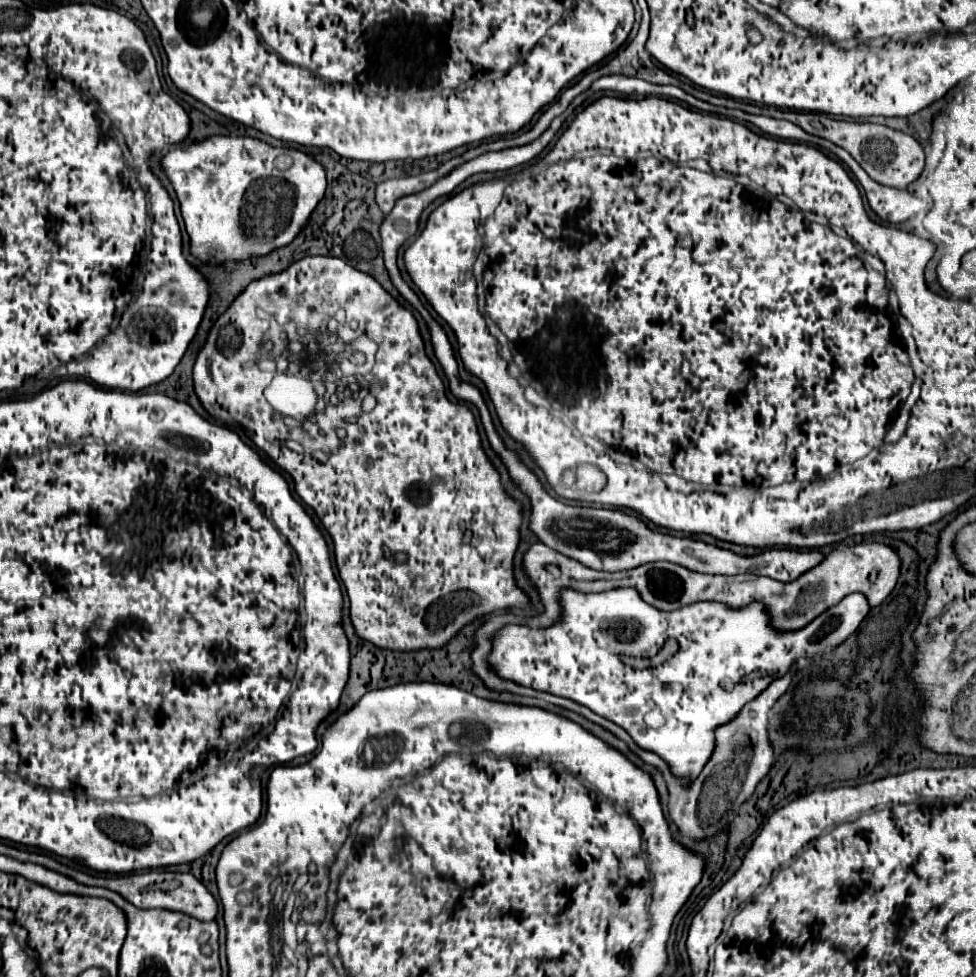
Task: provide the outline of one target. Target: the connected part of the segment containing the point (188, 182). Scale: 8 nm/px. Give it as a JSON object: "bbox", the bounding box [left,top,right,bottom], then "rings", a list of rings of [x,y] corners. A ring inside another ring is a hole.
{"bbox":[161,135,327,265],"rings":[[[213,135],[187,147],[177,145],[161,157],[161,167],[169,183],[173,185],[181,205],[181,217],[189,233],[189,253],[205,265],[225,265],[227,261],[241,263],[247,259],[265,257],[275,249],[287,247],[307,225],[313,209],[323,199],[327,187],[323,165],[309,155],[293,149],[271,147],[251,137]],[[283,153],[293,157],[293,165],[285,171],[279,171],[273,161],[277,155]]]}

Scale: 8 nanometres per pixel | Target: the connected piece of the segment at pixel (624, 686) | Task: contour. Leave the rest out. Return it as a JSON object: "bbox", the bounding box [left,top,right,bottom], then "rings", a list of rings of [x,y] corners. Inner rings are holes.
{"bbox":[487,587,869,781],"rings":[[[617,587],[611,591],[603,591],[603,593],[581,593],[575,589],[561,589],[561,597],[559,597],[559,605],[561,605],[561,617],[557,623],[553,623],[553,627],[527,627],[527,625],[503,625],[493,637],[491,637],[491,653],[487,657],[489,667],[493,669],[495,675],[513,681],[517,685],[523,687],[531,687],[535,691],[545,691],[557,697],[565,697],[571,699],[583,707],[589,707],[593,713],[597,713],[599,717],[605,717],[609,721],[613,721],[615,725],[623,727],[631,739],[647,751],[657,753],[665,763],[669,763],[669,769],[675,777],[679,779],[687,779],[693,781],[699,773],[701,767],[705,767],[705,763],[709,761],[709,757],[713,755],[715,749],[715,729],[721,725],[727,725],[727,721],[733,721],[733,717],[737,717],[737,713],[749,703],[753,701],[753,697],[757,697],[761,691],[765,691],[769,687],[769,683],[773,683],[775,679],[783,677],[793,665],[797,665],[799,659],[813,659],[817,653],[823,653],[829,647],[837,647],[841,645],[859,625],[861,621],[867,617],[869,613],[869,605],[867,599],[861,593],[853,593],[847,595],[841,603],[837,603],[835,607],[827,609],[825,613],[821,613],[819,617],[815,617],[809,625],[805,625],[805,629],[797,629],[797,631],[779,631],[771,625],[771,615],[767,611],[767,607],[763,603],[749,603],[741,609],[733,609],[725,603],[715,603],[715,601],[699,601],[693,605],[685,605],[681,609],[675,611],[659,611],[653,609],[649,603],[645,603],[641,599],[641,595],[637,593],[637,589],[629,589],[629,587]]]}

